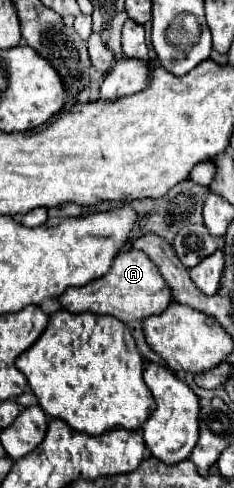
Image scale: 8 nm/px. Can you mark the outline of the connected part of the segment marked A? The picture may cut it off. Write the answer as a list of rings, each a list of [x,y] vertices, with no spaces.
[[[121,250],[111,264],[111,272],[95,282],[89,282],[81,288],[65,290],[63,296],[57,298],[67,312],[95,312],[95,314],[111,314],[121,322],[145,320],[147,316],[161,314],[169,302],[173,300],[171,290],[163,282],[157,266],[151,262],[147,254],[141,250]]]

